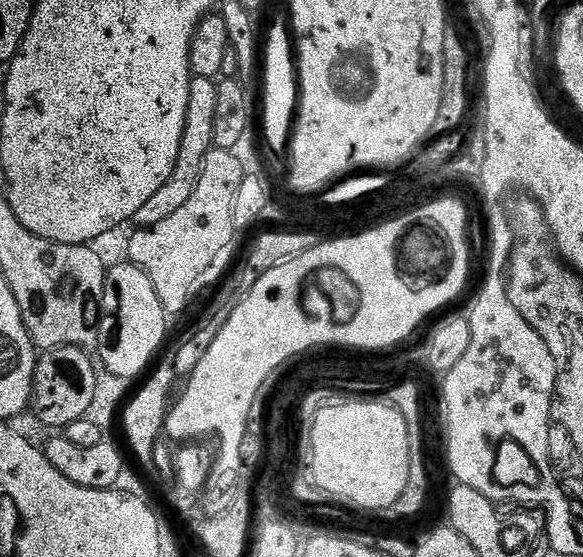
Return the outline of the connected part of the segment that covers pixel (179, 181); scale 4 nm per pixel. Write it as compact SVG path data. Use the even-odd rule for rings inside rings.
M192 77L189 84L189 108L185 112L185 132L181 132L181 148L177 152L177 164L169 180L156 192L153 200L147 201L135 214L133 222L136 227L161 224L161 220L173 216L173 212L178 212L189 201L189 196L193 196L193 188L197 188L197 180L201 180L205 156L209 156L209 152L215 146L213 120L216 116L216 79Z

